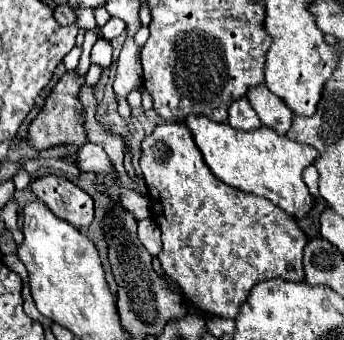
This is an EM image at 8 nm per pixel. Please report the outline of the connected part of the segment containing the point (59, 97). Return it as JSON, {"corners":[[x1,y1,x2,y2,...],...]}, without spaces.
{"corners":[[77,70,63,74,63,78,57,82,53,92,45,100,43,110,37,114,37,118,29,126,29,136,27,136,29,146,33,146,37,150,47,150,47,148,53,148,53,146,67,144,67,146,73,146,73,148,79,150,83,144,87,144,85,108,79,100,79,90,81,90,83,84,85,84,85,76,81,76]]}

